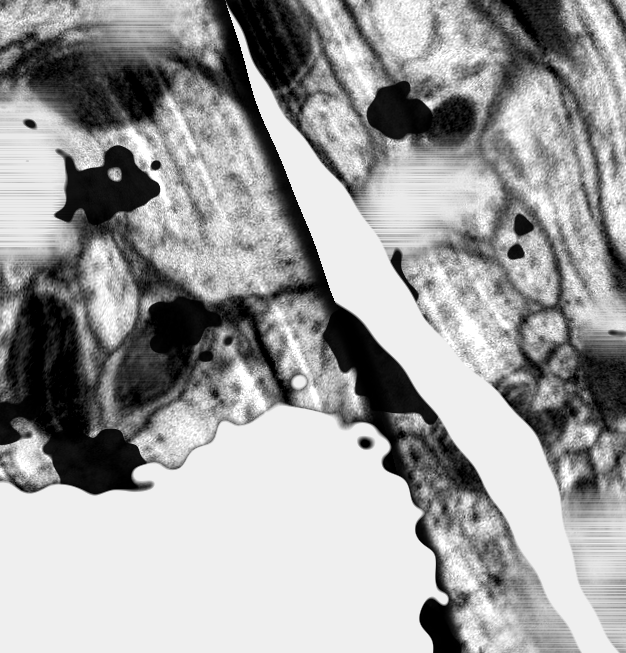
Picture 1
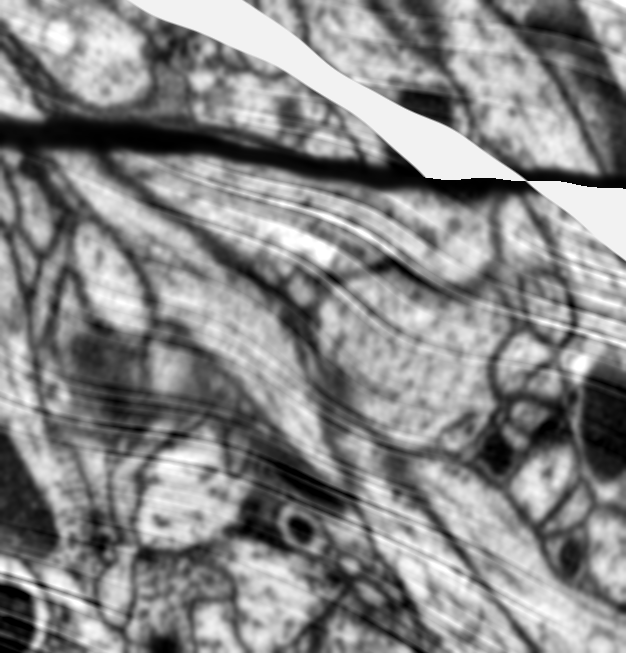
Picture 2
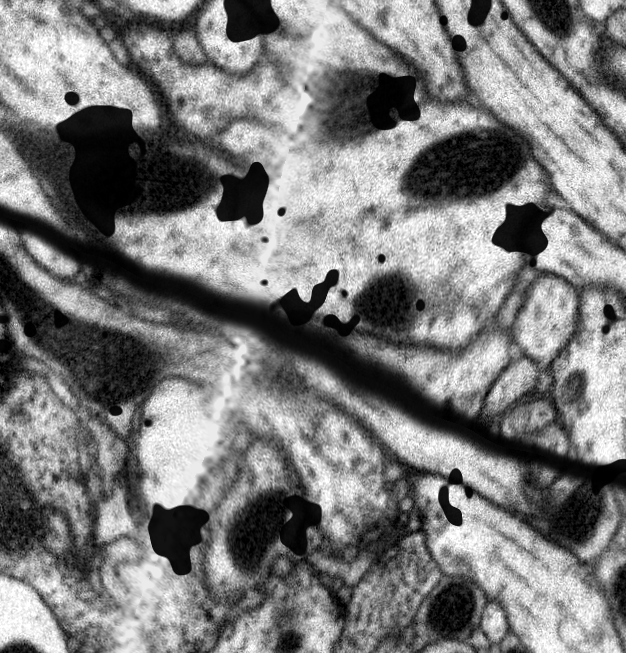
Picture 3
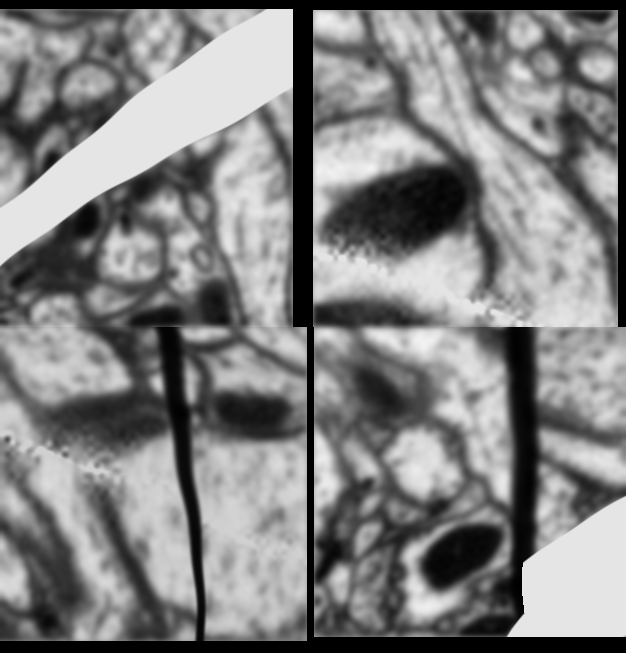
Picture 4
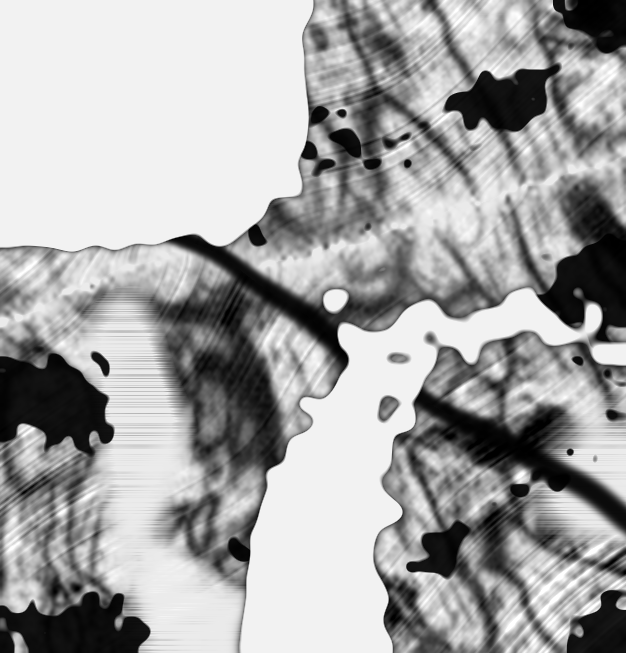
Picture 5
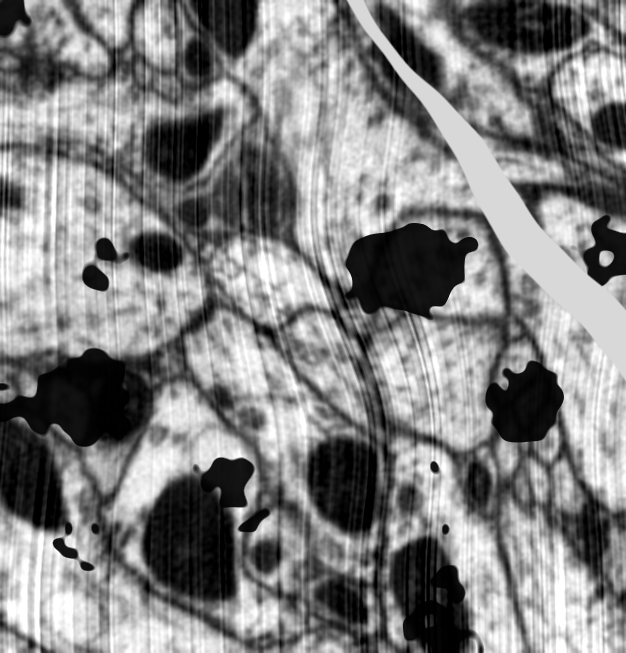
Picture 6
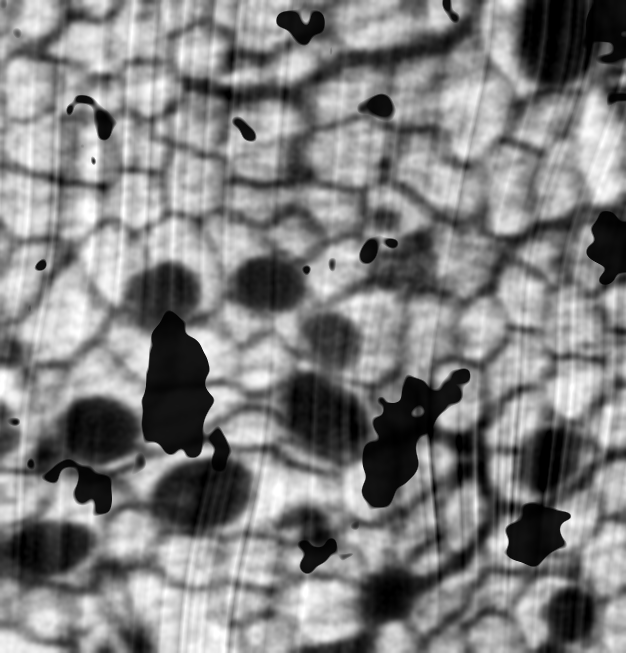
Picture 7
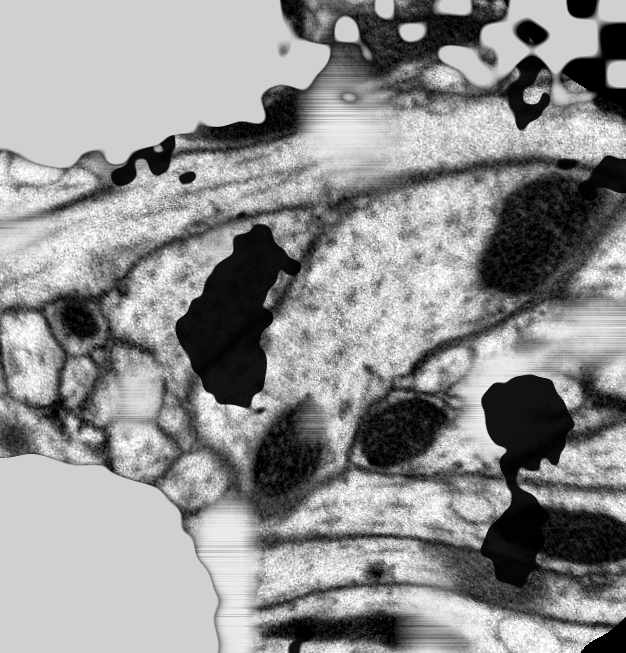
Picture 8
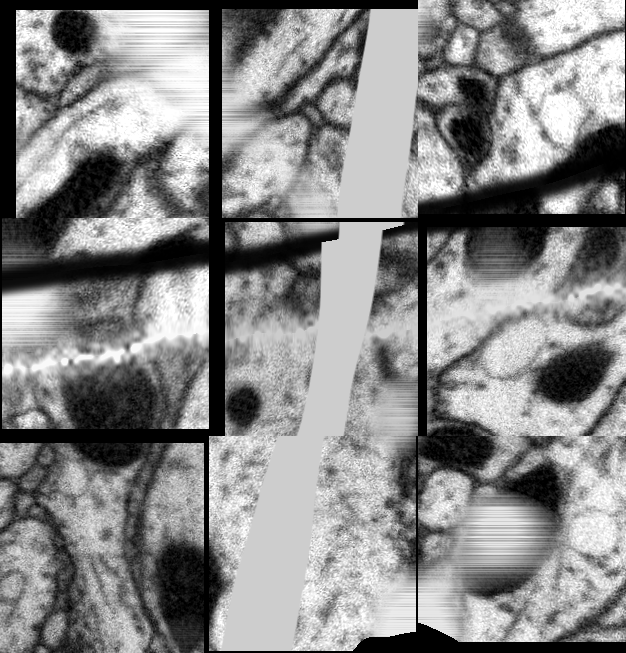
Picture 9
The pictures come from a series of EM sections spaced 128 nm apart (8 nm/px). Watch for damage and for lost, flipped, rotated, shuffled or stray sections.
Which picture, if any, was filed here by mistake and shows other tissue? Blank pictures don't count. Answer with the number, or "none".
7

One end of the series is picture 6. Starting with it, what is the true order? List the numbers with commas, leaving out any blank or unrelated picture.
6, 9, 1, 5, 2, 8, 3, 4

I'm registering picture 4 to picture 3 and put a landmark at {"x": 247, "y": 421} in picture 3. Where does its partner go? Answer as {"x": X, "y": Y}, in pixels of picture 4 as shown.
{"x": 502, "y": 481}

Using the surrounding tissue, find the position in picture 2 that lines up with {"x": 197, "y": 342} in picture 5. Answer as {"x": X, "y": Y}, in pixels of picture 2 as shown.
{"x": 248, "y": 328}

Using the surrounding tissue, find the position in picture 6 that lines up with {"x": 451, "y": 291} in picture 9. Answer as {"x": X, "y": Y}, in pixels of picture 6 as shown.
{"x": 308, "y": 423}

